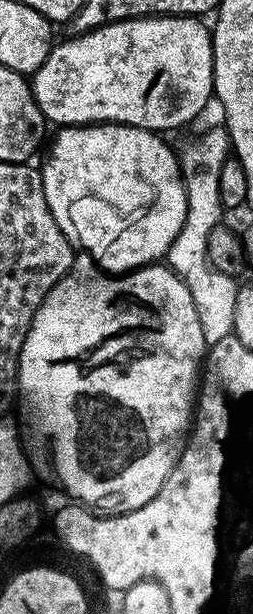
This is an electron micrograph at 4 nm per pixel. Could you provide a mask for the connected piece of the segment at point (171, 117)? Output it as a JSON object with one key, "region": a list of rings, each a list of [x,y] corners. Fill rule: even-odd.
{"region":[[[152,17],[150,19],[126,19],[120,23],[110,23],[104,27],[98,27],[96,31],[90,31],[84,35],[77,35],[68,38],[67,43],[52,46],[39,70],[33,75],[33,94],[35,103],[41,109],[44,120],[51,119],[55,125],[98,125],[101,123],[122,123],[128,127],[139,127],[144,133],[167,133],[174,127],[179,127],[182,123],[187,123],[190,119],[195,119],[207,107],[207,102],[212,102],[213,88],[215,86],[216,66],[211,52],[212,32],[208,24],[195,17]]]}

